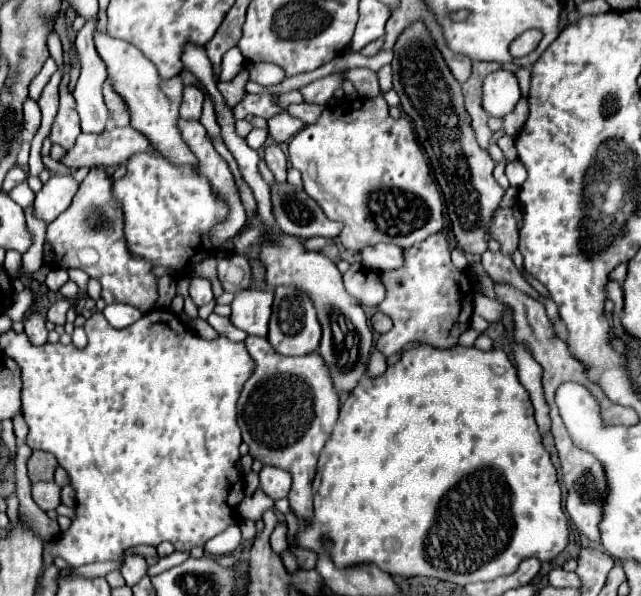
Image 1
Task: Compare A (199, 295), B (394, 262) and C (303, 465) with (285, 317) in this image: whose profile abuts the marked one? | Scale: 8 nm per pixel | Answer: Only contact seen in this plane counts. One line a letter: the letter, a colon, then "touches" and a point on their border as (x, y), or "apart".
A: apart
B: apart
C: touches (287, 355)

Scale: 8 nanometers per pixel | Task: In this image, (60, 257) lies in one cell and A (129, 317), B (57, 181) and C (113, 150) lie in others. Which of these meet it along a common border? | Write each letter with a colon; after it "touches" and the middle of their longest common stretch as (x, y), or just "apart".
A: touches (127, 304)
B: touches (67, 206)
C: touches (97, 167)

